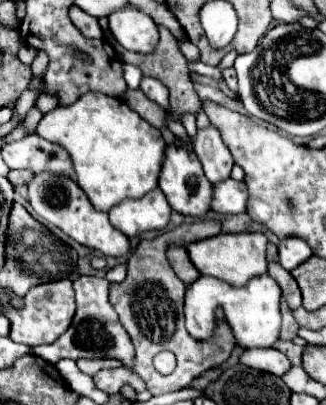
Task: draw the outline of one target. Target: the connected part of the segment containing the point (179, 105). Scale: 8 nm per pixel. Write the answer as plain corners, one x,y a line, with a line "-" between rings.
158,27
160,29
160,41
158,41
158,47
152,55
126,55
124,47
120,47
116,43
116,39
112,39
112,35
106,37
106,41
114,47
114,51
118,53
118,57
124,61
124,63
134,63
142,69
144,75
148,77
154,77
154,79
160,79
168,89
170,89
170,105
172,105
172,117
174,119
180,119
180,113
184,111
194,111
198,113
198,109
202,107
200,99
196,93
192,93
192,83
190,83
190,73
188,73
188,61
186,57
178,51
178,45
176,45
176,39
174,35
166,29
166,27

